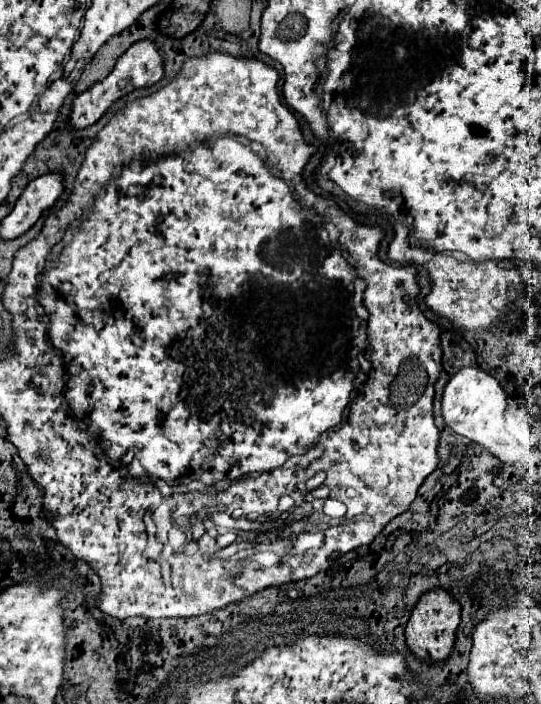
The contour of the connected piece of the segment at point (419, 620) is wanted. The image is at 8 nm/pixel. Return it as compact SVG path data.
M430 589L420 595L406 625L406 643L420 659L442 661L452 653L454 633L460 623L460 605L446 589Z

